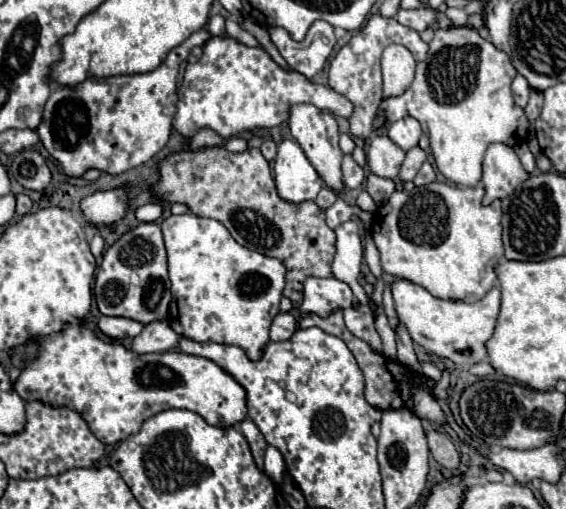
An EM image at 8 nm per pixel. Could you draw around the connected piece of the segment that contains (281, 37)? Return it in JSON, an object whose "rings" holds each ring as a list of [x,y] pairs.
{"rings":[[[325,21],[315,23],[301,43],[293,41],[283,27],[271,27],[267,31],[283,59],[289,63],[289,67],[309,79],[325,69],[329,55],[337,43],[333,27]]]}

